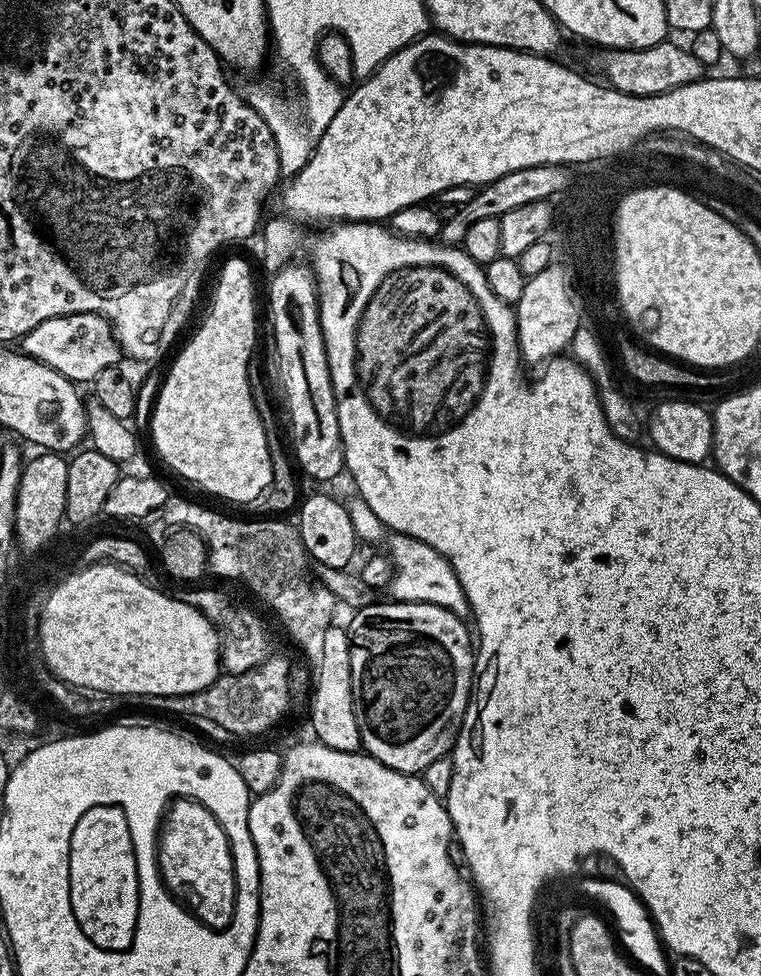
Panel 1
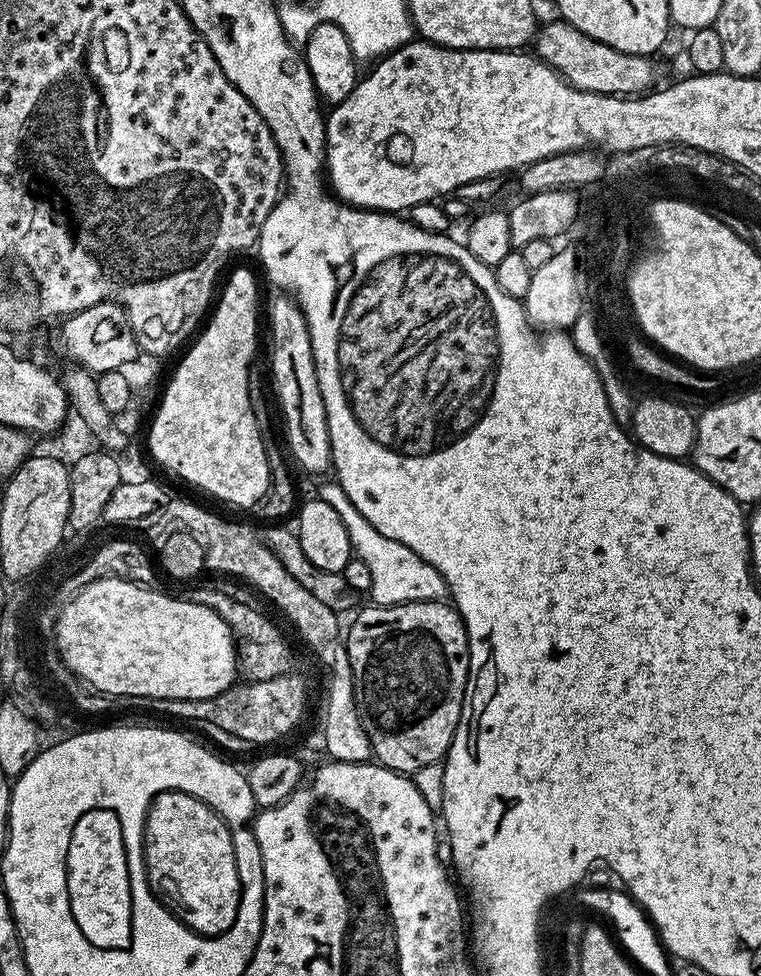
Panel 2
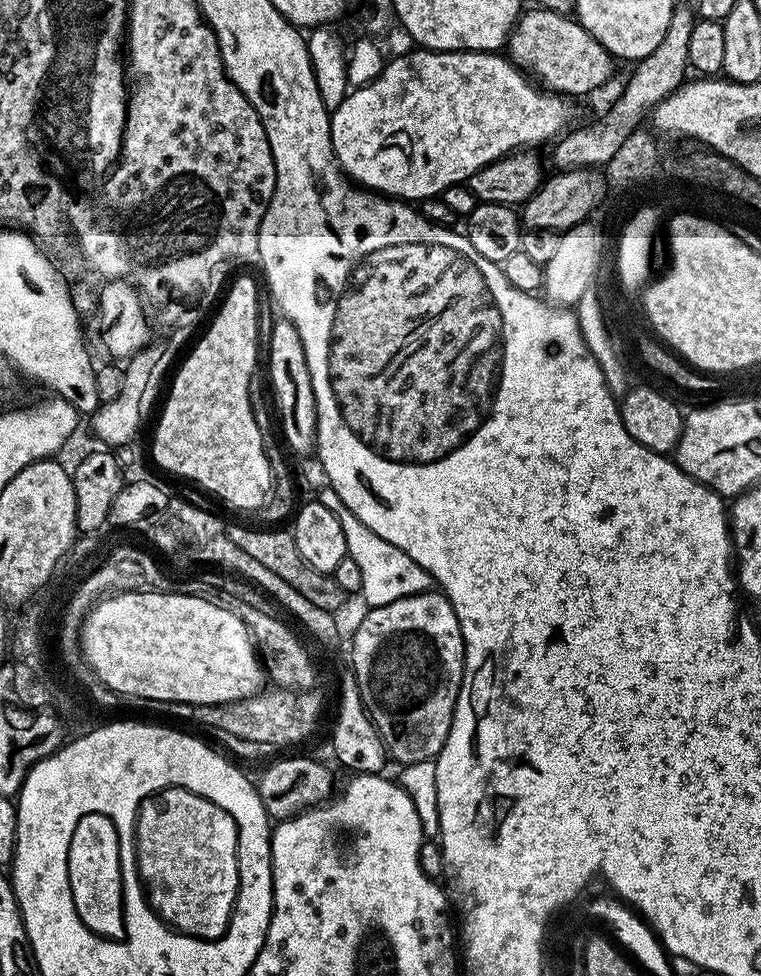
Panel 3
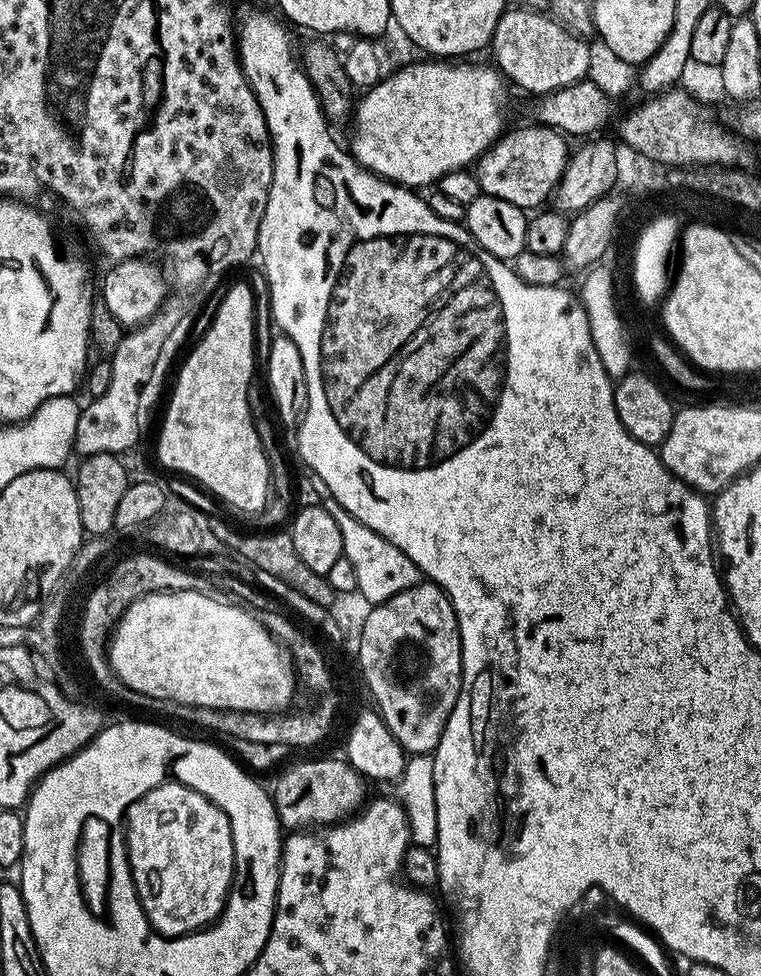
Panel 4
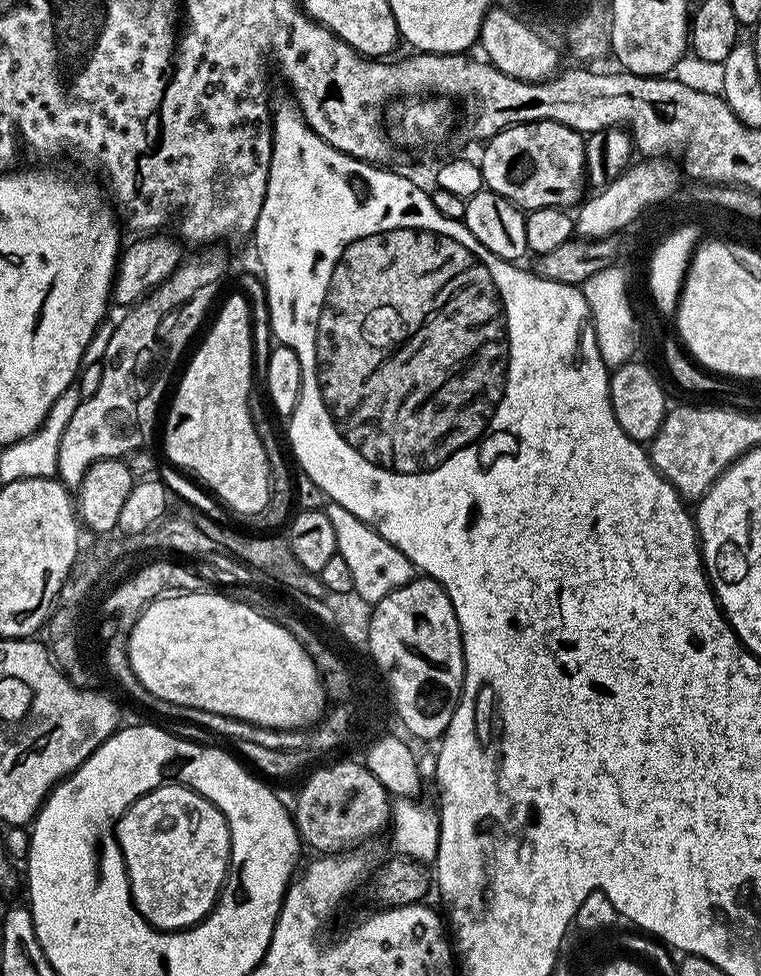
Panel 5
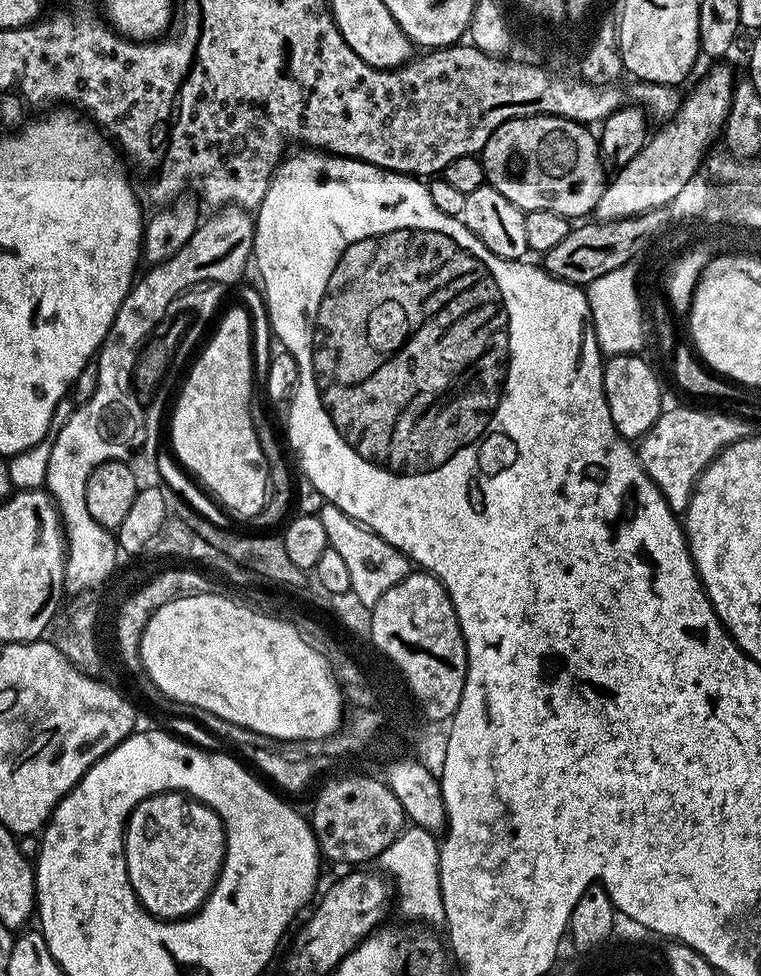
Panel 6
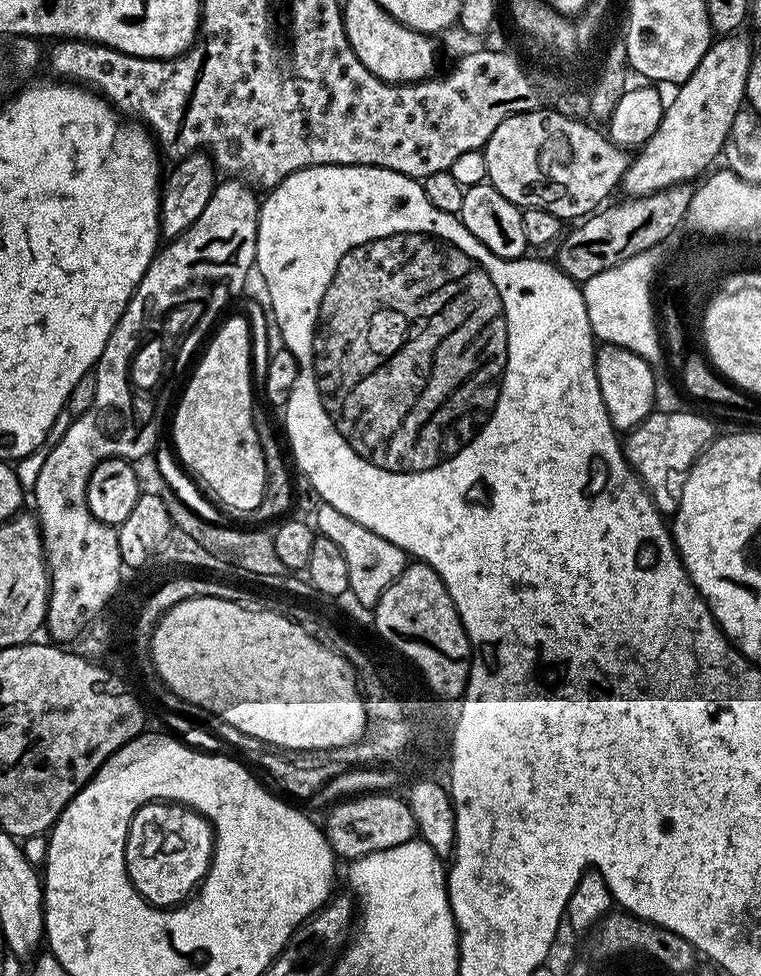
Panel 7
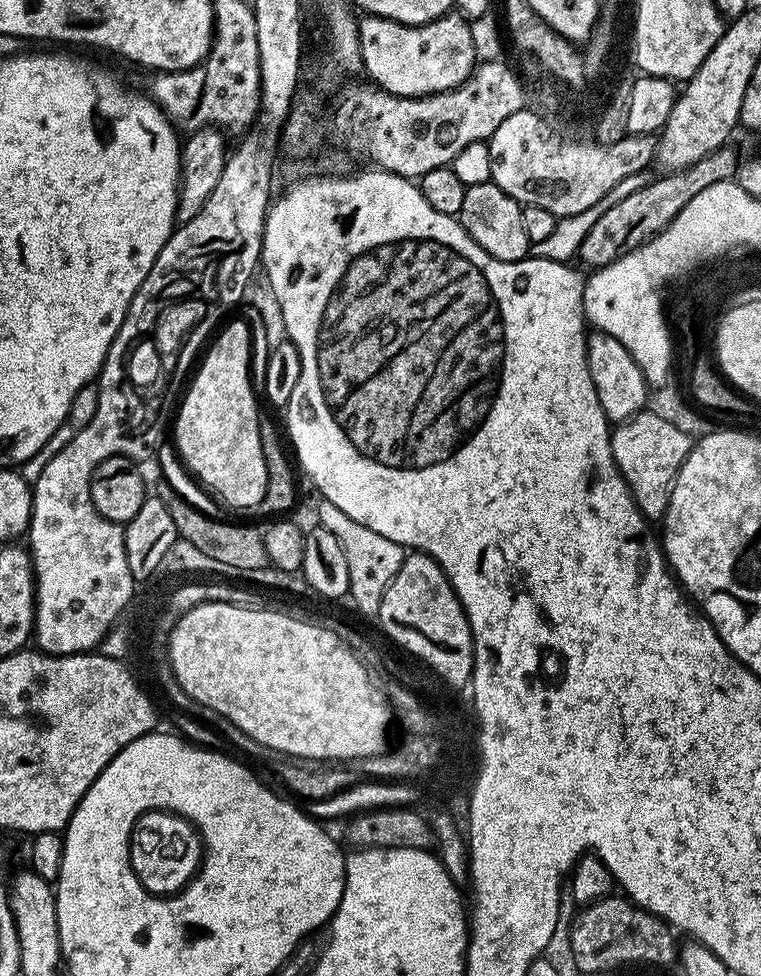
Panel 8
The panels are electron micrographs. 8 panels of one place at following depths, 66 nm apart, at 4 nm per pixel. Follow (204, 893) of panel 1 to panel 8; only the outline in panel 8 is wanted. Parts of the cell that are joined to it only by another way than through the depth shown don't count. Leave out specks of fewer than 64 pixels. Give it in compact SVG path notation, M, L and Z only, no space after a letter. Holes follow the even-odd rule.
M152 811L139 817L129 844L131 866L147 892L156 896L179 892L193 878L203 859L203 840L188 820L171 812Z

